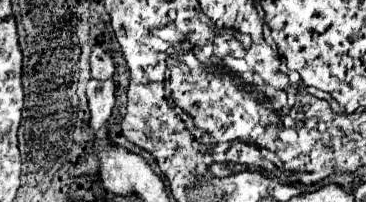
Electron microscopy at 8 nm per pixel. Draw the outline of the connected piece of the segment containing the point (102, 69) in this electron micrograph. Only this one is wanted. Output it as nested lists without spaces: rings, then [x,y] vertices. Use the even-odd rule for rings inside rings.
[[[94,53],[90,57],[90,67],[92,67],[92,77],[94,79],[110,79],[114,73],[114,63],[112,57],[106,53]]]

